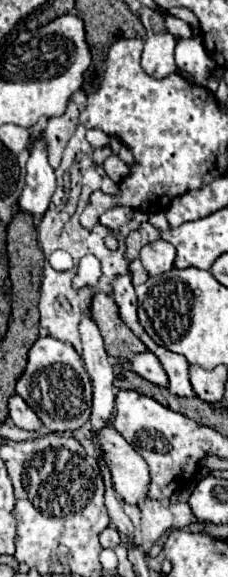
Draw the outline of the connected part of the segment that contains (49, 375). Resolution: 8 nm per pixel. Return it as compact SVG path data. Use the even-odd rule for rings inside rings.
M53 336L39 338L29 350L29 362L17 382L17 394L35 410L49 432L81 428L91 416L91 380L71 344Z

